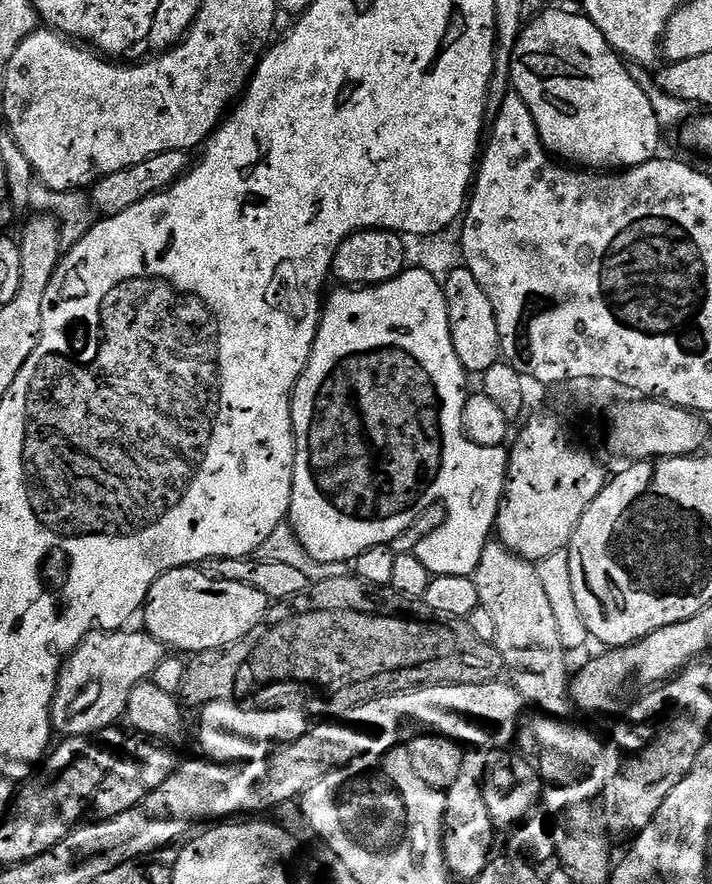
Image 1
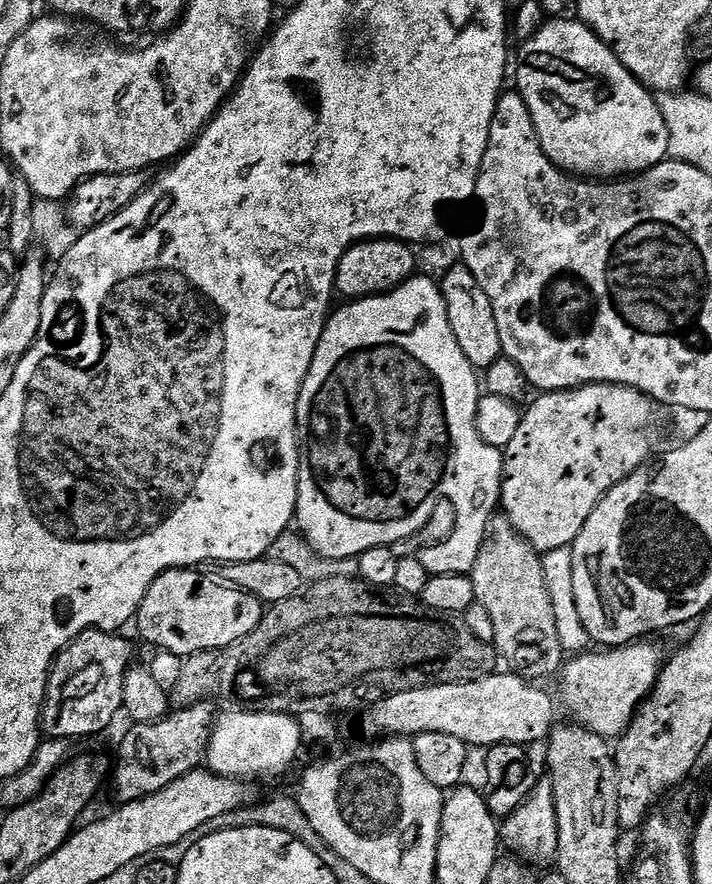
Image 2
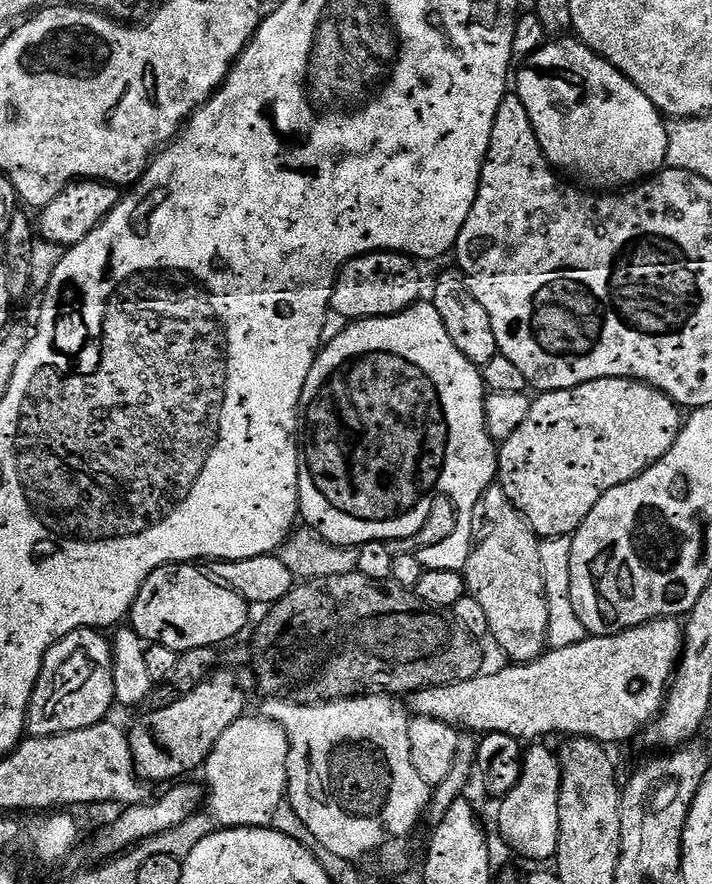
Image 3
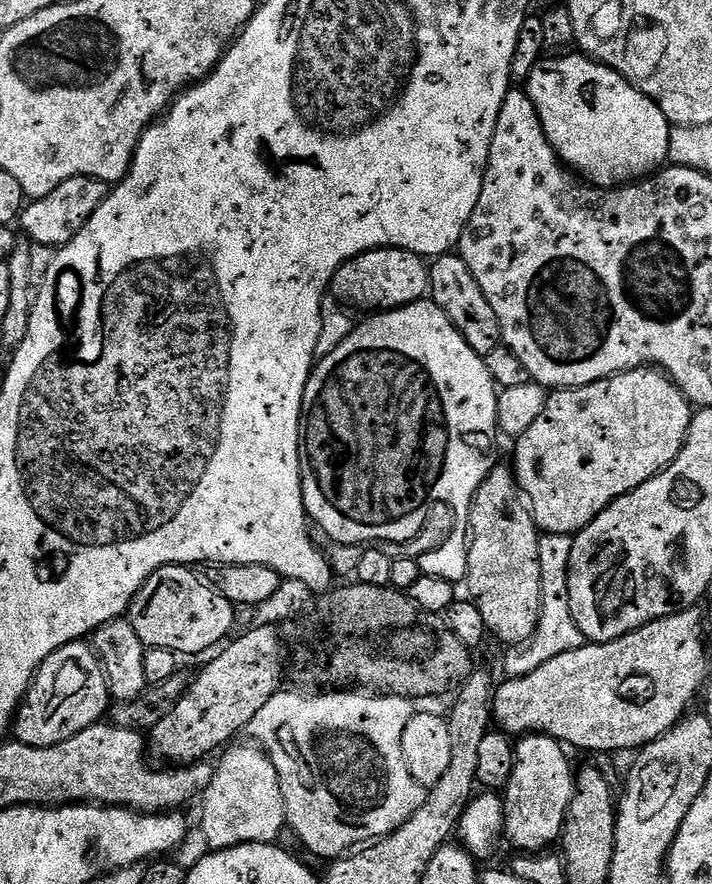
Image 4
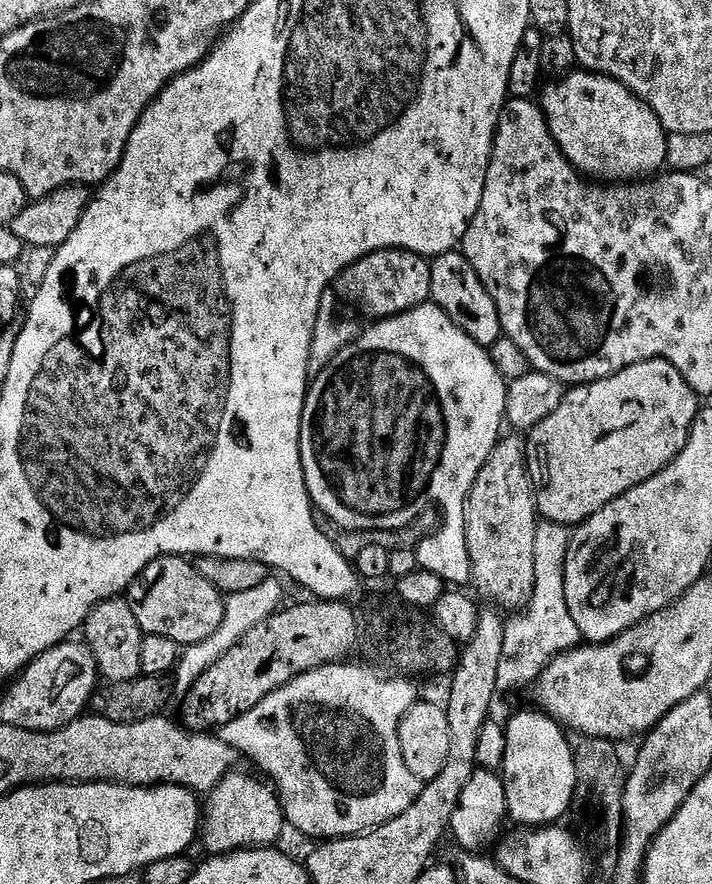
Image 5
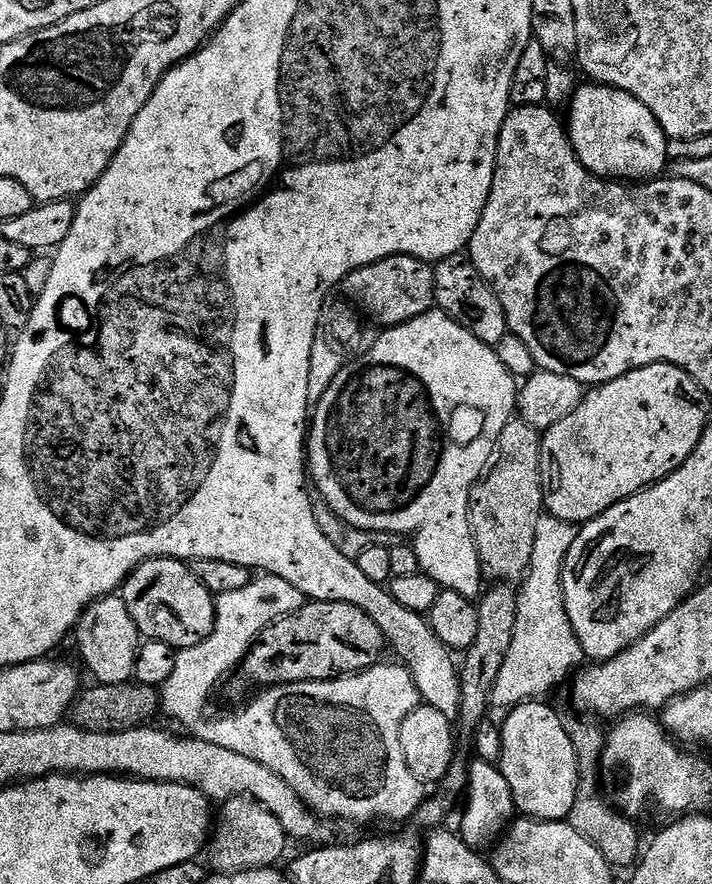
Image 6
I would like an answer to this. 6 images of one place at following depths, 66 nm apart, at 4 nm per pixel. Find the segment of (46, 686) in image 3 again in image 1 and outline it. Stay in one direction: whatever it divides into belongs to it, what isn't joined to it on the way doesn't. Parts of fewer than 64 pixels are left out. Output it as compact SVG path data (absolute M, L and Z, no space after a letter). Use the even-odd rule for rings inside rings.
M93 630L65 659L52 699L52 727L61 737L89 736L111 728L128 710L130 694L163 662L166 648L147 630Z

